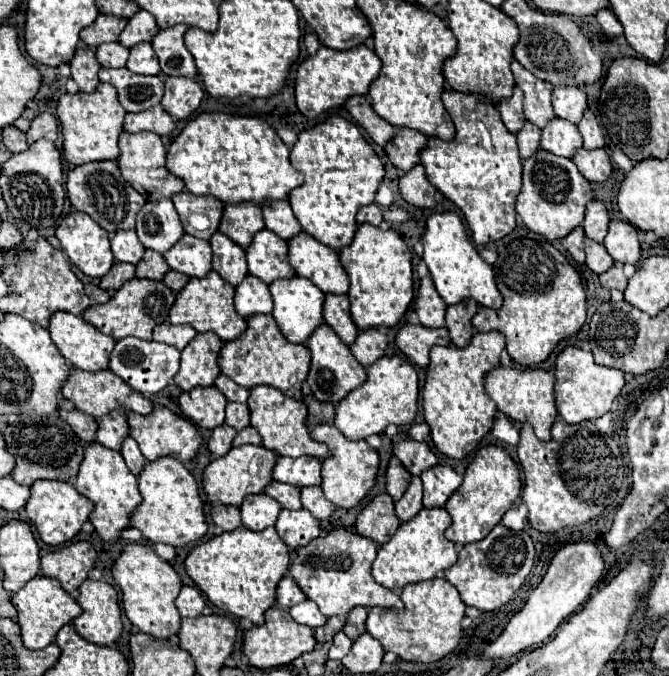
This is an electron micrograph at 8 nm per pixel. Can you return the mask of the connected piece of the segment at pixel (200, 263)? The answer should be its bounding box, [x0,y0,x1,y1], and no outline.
[164,235,212,277]

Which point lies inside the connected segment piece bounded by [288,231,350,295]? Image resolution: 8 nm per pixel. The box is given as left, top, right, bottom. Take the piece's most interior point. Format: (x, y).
(311, 259)

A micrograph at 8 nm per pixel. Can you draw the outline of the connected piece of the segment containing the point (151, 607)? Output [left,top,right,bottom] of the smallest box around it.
[112,543,182,639]

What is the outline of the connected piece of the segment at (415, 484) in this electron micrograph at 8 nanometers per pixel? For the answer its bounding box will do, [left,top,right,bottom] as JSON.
[396,477,422,521]

